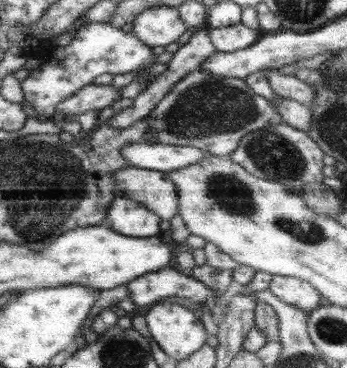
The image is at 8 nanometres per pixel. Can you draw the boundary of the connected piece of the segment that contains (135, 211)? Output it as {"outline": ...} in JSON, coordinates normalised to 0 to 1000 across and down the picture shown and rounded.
{"outline":[[[331,535],[305,606],[340,633],[380,644],[438,644],[461,628],[464,590],[415,554],[375,538]]]}

